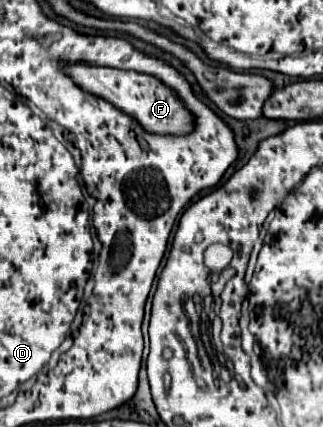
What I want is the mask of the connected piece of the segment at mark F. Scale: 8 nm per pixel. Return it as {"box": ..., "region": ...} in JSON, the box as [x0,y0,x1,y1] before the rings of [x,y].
{"box":[62,63,194,135],"region":[[[62,63],[62,71],[86,93],[94,93],[96,97],[110,101],[118,111],[126,113],[138,125],[152,135],[190,135],[194,131],[194,113],[186,111],[186,105],[178,97],[178,93],[168,87],[164,81],[154,79],[154,75],[124,71],[112,67],[96,67],[90,63]]]}

